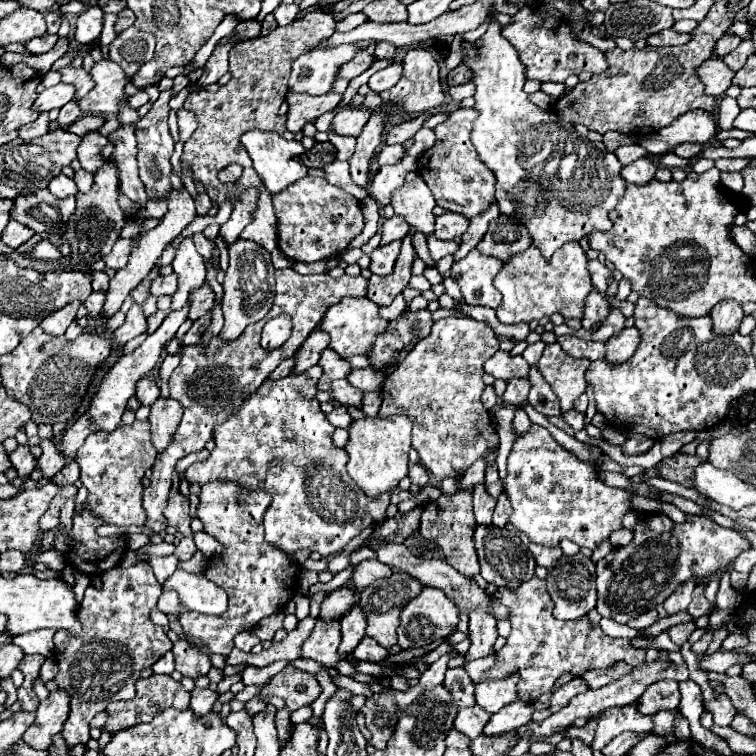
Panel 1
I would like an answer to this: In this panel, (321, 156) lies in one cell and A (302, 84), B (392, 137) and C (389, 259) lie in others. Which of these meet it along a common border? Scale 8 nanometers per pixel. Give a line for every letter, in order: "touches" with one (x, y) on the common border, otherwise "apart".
A: apart
B: apart
C: apart

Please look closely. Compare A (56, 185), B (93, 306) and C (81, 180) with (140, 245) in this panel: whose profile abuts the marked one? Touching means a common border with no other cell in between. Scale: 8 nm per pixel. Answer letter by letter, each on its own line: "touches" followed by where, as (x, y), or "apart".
A: apart
B: touches (104, 301)
C: apart

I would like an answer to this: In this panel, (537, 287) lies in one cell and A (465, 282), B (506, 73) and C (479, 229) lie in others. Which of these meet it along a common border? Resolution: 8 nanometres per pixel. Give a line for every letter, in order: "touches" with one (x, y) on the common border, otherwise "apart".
A: touches (498, 289)
B: touches (555, 250)
C: apart

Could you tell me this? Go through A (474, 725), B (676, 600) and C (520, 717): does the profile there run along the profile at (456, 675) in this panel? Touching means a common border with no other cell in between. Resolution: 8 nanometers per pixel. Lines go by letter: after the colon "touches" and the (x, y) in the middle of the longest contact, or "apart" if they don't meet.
A: touches (467, 706)
B: apart
C: apart

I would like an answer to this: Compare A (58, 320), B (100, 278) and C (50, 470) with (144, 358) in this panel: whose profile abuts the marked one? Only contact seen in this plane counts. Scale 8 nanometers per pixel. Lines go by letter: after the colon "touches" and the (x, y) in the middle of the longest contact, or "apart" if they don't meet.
A: apart
B: apart
C: touches (60, 452)

